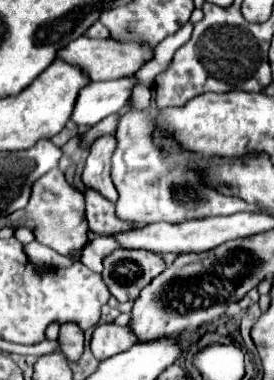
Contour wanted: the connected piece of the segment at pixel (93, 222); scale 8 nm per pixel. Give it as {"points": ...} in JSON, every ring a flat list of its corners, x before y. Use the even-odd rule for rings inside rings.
{"points":[[86,188,84,198,86,198,86,220,92,232,112,234,130,228,132,222,118,220,114,212,114,204,110,204,110,200,106,200,100,192,94,192,94,188]]}

